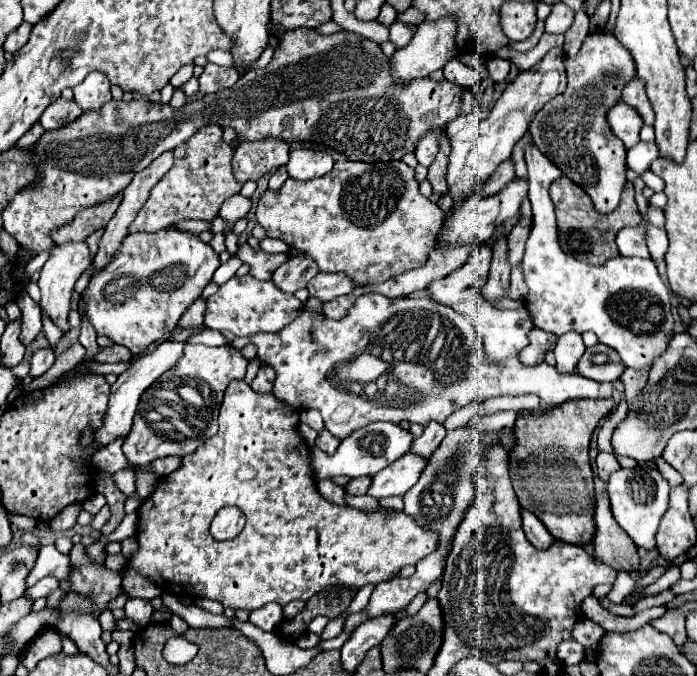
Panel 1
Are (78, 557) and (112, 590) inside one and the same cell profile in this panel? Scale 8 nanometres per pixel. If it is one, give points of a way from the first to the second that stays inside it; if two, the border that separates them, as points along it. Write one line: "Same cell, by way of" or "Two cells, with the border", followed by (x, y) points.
Same cell, by way of (112, 589)

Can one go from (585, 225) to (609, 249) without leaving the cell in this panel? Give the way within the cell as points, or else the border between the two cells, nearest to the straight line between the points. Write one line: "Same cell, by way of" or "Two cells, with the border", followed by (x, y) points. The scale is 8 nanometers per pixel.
Same cell, by way of (595, 236)

